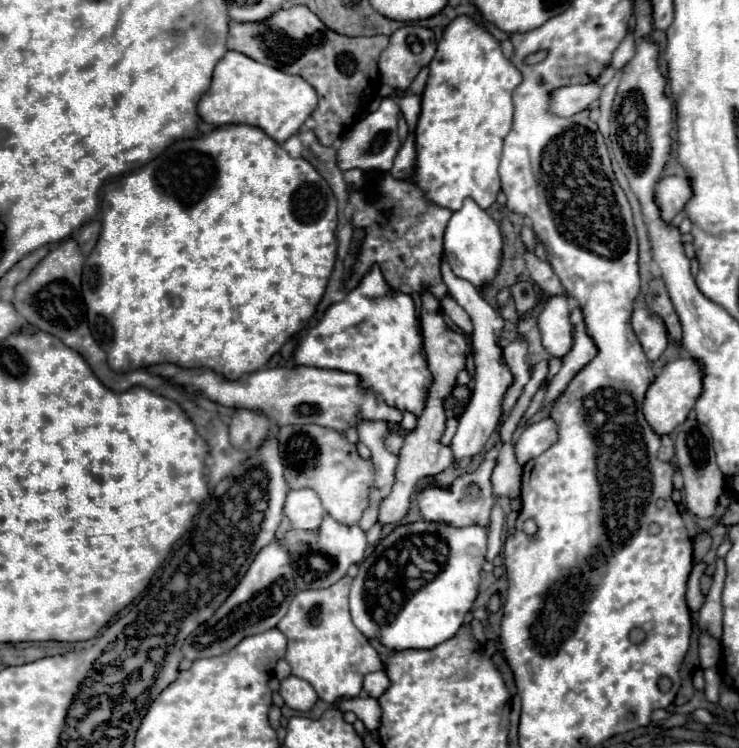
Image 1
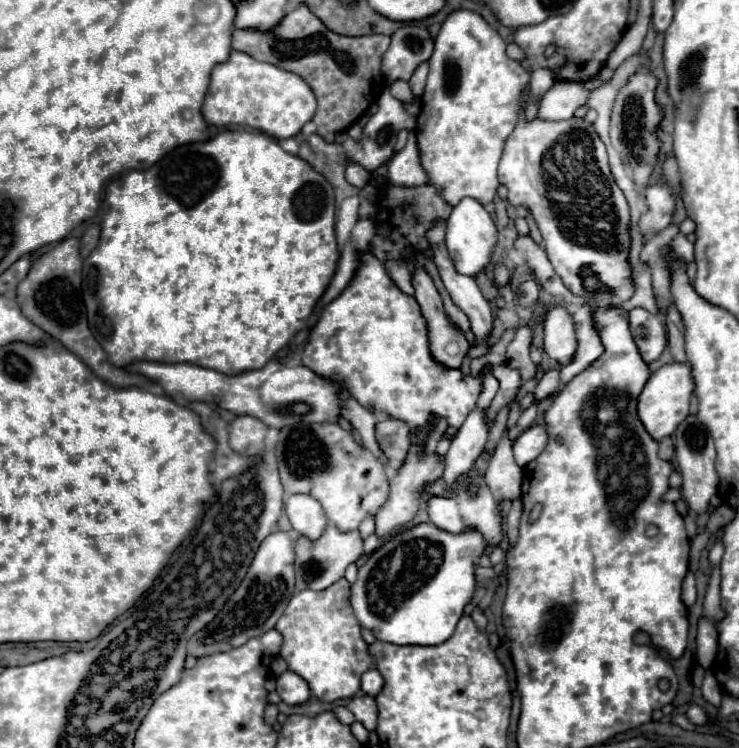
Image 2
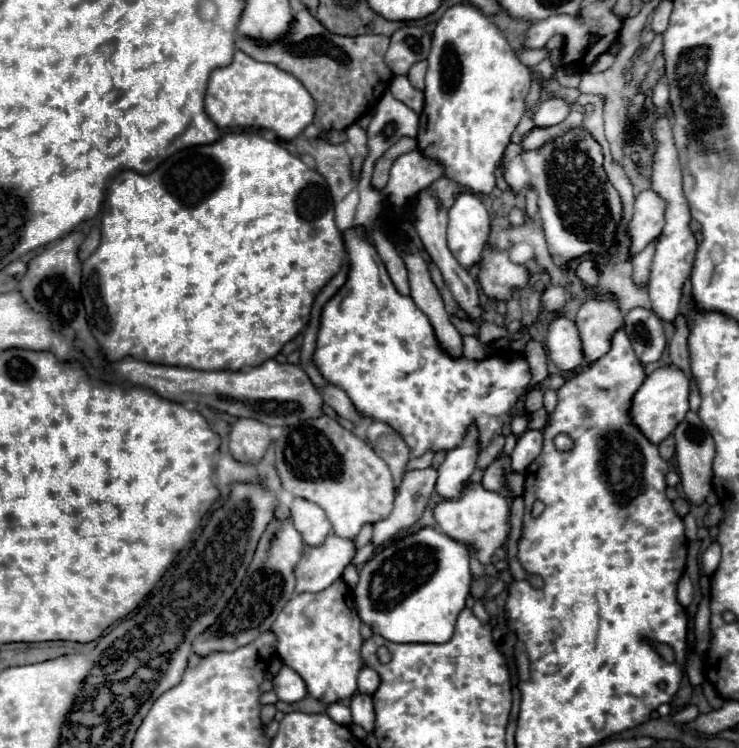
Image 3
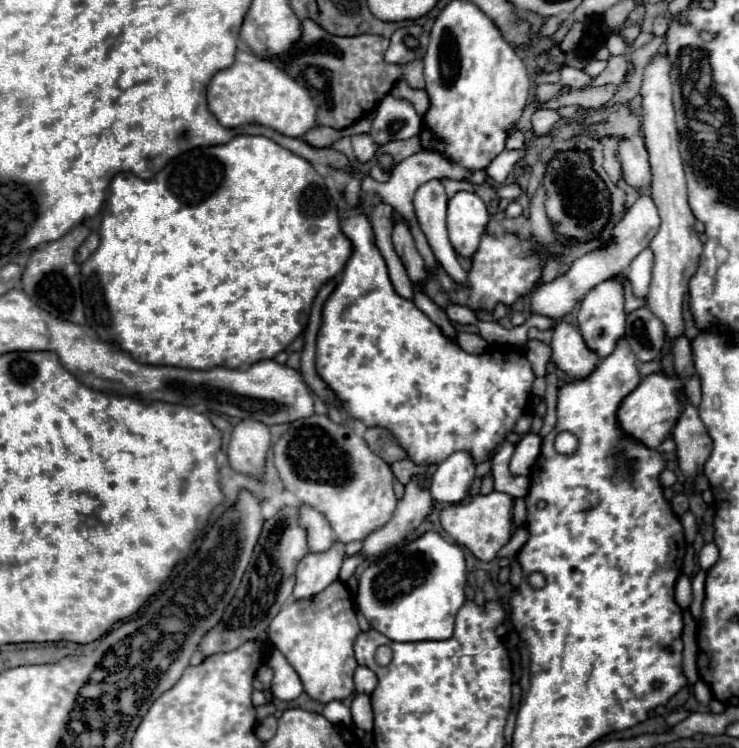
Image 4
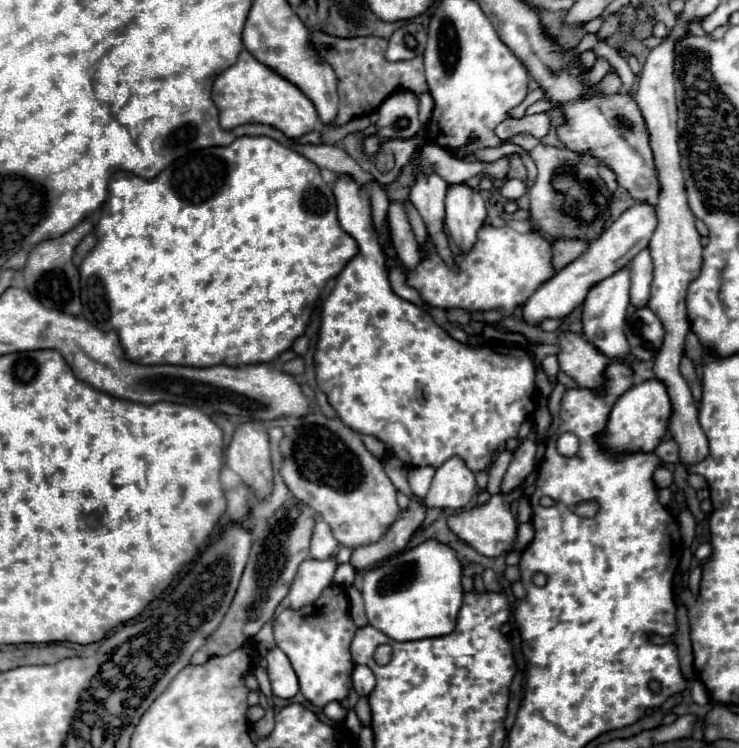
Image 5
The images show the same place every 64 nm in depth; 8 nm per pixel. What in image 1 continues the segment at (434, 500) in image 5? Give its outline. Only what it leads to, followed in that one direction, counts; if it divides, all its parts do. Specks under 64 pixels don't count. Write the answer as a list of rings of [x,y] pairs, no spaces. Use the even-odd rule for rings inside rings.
[[[442,258],[442,278],[448,286],[450,296],[470,314],[472,324],[474,324],[474,332],[470,336],[472,340],[472,358],[474,358],[474,390],[472,390],[472,398],[468,402],[468,406],[464,408],[464,412],[460,414],[458,420],[458,428],[456,434],[452,438],[452,452],[454,452],[454,462],[458,466],[464,466],[470,462],[470,458],[474,454],[478,454],[484,444],[490,440],[492,432],[498,428],[500,416],[502,416],[502,402],[506,398],[508,388],[514,384],[514,376],[510,372],[510,368],[506,366],[506,362],[502,360],[502,346],[500,336],[502,336],[502,328],[504,328],[504,318],[500,316],[498,310],[494,310],[480,294],[478,288],[474,288],[468,280],[456,278],[446,262],[446,258]]]

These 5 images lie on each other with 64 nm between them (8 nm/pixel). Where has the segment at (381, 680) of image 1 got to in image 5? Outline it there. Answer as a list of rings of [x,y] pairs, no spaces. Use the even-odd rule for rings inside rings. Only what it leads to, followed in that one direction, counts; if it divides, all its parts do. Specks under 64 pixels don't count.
[[[356,666],[352,674],[352,682],[354,682],[354,690],[360,696],[368,696],[376,686],[376,678],[368,666]]]

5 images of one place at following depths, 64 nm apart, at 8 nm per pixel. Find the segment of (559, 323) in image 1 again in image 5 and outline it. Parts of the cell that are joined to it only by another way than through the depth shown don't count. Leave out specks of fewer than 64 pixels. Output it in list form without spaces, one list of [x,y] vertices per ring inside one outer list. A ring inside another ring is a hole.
[[[562,332],[558,336],[558,364],[560,370],[576,380],[582,388],[598,388],[604,378],[604,366],[608,358],[600,354],[584,336],[574,332]]]

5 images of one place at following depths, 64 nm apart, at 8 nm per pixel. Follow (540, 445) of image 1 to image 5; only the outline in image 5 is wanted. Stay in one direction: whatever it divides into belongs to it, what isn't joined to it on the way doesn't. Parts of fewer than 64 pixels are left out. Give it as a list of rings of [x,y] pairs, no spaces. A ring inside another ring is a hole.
[[[522,440],[520,442],[520,446],[514,450],[512,462],[510,462],[508,472],[504,476],[504,482],[502,482],[502,492],[504,494],[512,492],[524,478],[528,478],[534,472],[536,452],[538,452],[536,440]]]

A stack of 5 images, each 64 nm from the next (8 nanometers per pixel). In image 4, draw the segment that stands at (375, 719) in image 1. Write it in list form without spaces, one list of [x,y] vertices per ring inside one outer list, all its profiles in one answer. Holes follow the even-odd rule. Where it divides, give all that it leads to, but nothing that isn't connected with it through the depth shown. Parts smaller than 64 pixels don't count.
[[[356,694],[350,708],[352,708],[352,720],[354,720],[356,728],[362,728],[364,732],[372,732],[374,712],[372,712],[372,704],[370,704],[370,696]]]

